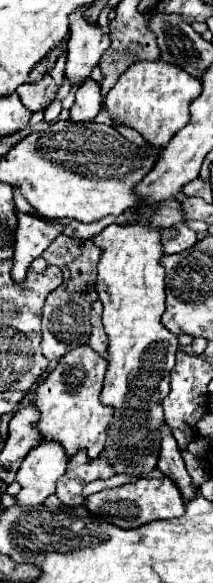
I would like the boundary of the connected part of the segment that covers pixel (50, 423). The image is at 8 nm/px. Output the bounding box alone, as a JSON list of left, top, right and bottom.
[30,345,110,459]

